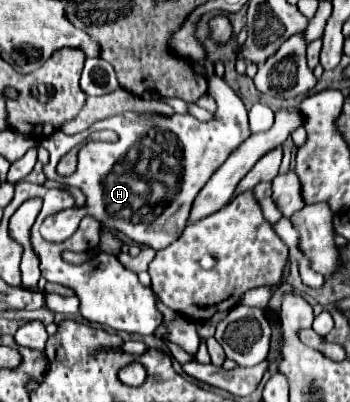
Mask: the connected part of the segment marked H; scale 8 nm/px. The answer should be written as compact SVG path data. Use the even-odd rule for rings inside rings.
M216 75L208 77L208 93L218 105L216 118L210 122L194 120L194 116L190 114L162 116L124 112L120 116L100 120L92 128L74 136L56 130L54 134L44 138L42 146L50 152L50 162L44 166L46 178L82 188L82 192L86 194L86 206L62 210L48 216L40 226L42 238L46 238L48 242L64 242L76 232L82 218L90 214L98 222L102 222L104 228L118 230L134 242L146 244L154 250L162 250L172 244L182 234L188 222L188 214L196 194L202 190L208 178L226 162L232 150L252 134L244 102L222 80L223 78ZM100 128L116 130L118 142L84 144L78 154L78 170L68 178L58 176L58 160L68 150L72 150L74 144L80 144L84 138L88 138L90 132ZM168 144L172 144L172 152L168 152Z

